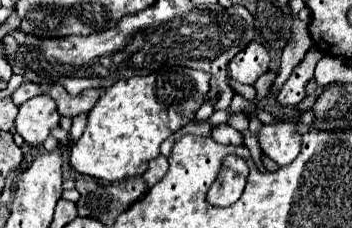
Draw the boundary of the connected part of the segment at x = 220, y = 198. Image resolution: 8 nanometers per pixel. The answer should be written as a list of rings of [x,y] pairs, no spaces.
[[[214,181],[208,191],[212,205],[232,205],[244,191],[246,181]]]

